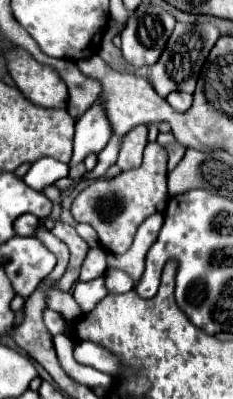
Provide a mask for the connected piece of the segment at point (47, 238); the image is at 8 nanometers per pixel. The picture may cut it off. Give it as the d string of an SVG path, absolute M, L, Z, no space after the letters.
M37 231L35 235L43 241L43 245L57 258L57 263L53 271L49 274L49 277L44 279L44 281L54 282L56 278L62 277L67 268L70 258L69 249L63 241L59 241L59 239L57 239L53 233L49 233L49 231Z

